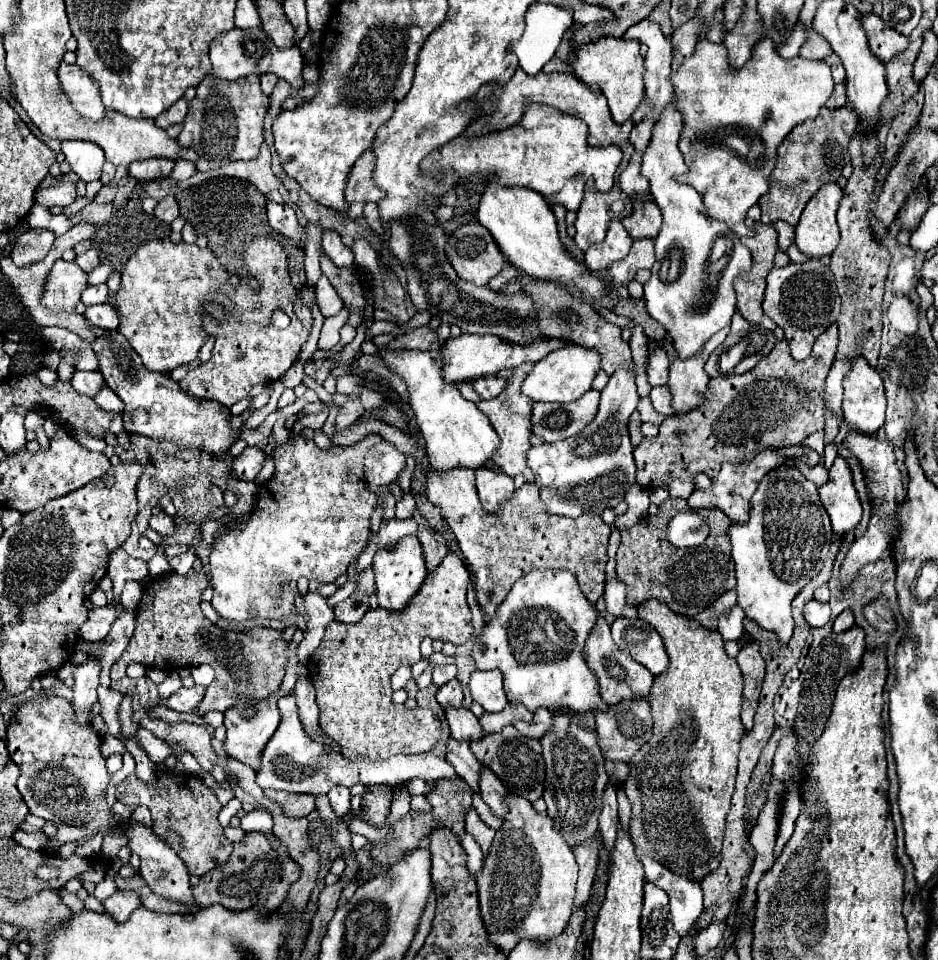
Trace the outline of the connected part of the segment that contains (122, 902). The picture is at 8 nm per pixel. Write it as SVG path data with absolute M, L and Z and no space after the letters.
M116 891L112 897L104 901L106 913L112 915L116 921L128 921L132 911L140 907L140 895L136 891Z

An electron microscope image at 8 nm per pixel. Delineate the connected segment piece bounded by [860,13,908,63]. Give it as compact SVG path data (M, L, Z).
M862 13L860 23L862 23L864 31L866 31L870 49L880 59L884 59L884 63L888 63L894 55L898 55L900 51L904 51L908 47L908 37L904 37L898 31L892 31L890 27L886 27L884 21L878 15Z

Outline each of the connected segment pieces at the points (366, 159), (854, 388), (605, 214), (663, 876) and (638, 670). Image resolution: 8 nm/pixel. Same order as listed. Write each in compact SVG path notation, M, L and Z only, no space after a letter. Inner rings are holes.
M368 149L354 165L354 169L350 171L348 177L348 185L346 185L346 201L350 203L350 209L344 211L342 215L346 217L360 217L364 211L364 205L368 201L380 201L384 199L384 191L380 187L376 187L374 179L372 179L372 171L374 171L374 149Z
M862 355L852 359L852 367L844 377L842 411L844 419L866 435L876 433L884 425L884 383Z
M590 177L584 189L584 201L576 217L576 245L585 252L590 245L598 245L612 219L624 219L632 213L632 201L620 187L612 187L608 193L598 193L594 179Z
M638 851L638 857L644 865L646 871L646 879L654 885L658 885L660 889L664 889L670 897L670 913L672 913L672 923L674 929L678 931L678 935L688 935L694 927L696 927L696 919L702 915L704 907L702 907L702 889L698 881L680 877L672 871L668 871L666 867L662 867L660 863L656 863L654 859L646 857L642 851Z
M602 617L594 625L594 631L586 639L584 659L586 659L588 667L596 673L596 679L598 679L598 685L600 685L600 695L606 703L618 703L618 701L624 701L624 699L646 697L650 687L652 687L654 675L650 675L650 671L646 667L642 667L640 663L634 663L632 657L626 655L626 651L616 647L616 643L610 637L610 625Z

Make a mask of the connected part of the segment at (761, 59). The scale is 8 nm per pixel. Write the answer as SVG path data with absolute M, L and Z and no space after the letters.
M700 39L696 51L684 59L676 73L670 75L670 81L674 83L674 91L678 95L676 107L682 111L684 117L684 129L680 133L678 149L688 165L688 173L680 175L678 179L692 185L702 195L706 213L712 219L724 221L738 237L752 235L752 231L744 225L746 211L756 205L764 193L768 193L778 145L798 123L814 119L826 99L832 95L834 81L830 75L830 67L824 61L820 63L804 57L782 59L776 47L772 47L768 39L762 39L752 47L752 57L748 59L748 65L734 69L728 63L728 51L724 45Z

